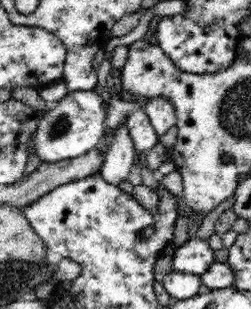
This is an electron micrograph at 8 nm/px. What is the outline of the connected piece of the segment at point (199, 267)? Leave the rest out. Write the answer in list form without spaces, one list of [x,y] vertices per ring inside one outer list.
[[[190,238],[174,252],[172,269],[201,276],[210,264],[216,262],[214,254],[208,239]]]

